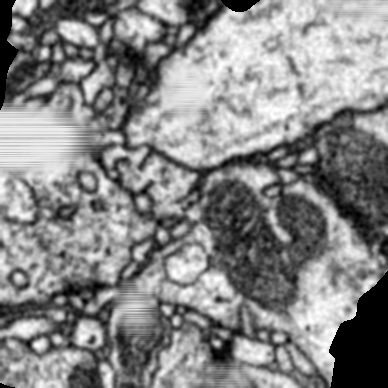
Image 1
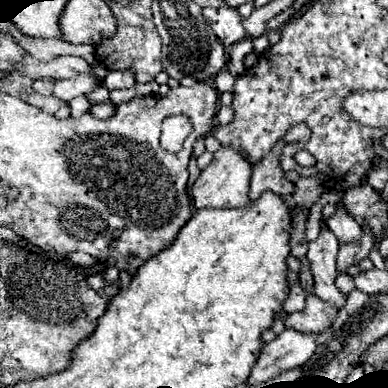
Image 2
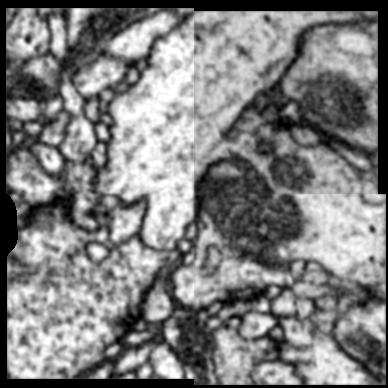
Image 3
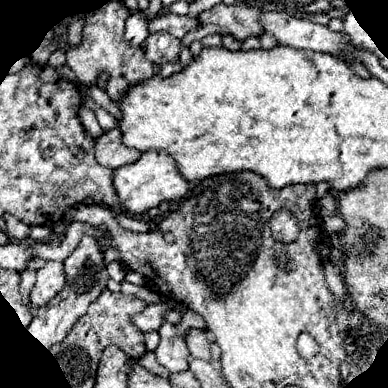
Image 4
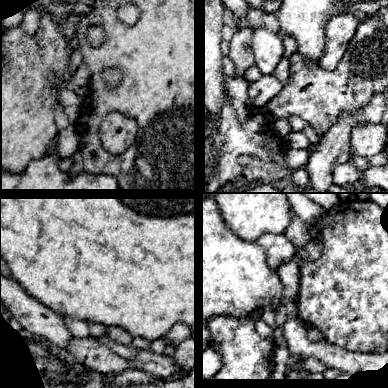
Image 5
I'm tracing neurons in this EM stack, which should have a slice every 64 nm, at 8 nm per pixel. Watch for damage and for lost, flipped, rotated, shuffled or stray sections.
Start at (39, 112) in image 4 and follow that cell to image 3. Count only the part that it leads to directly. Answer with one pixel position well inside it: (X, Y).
(59, 323)

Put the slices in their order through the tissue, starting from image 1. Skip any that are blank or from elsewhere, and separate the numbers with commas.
1, 2, 3, 4, 5

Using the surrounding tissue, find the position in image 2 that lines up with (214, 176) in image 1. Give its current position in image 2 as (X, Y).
(176, 217)

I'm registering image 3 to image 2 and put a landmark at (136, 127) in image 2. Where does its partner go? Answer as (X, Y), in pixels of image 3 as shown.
(247, 275)

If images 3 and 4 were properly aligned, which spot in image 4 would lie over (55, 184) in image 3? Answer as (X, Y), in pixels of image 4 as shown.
(117, 64)

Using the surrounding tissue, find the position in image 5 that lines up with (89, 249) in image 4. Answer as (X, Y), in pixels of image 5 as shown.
(319, 167)

